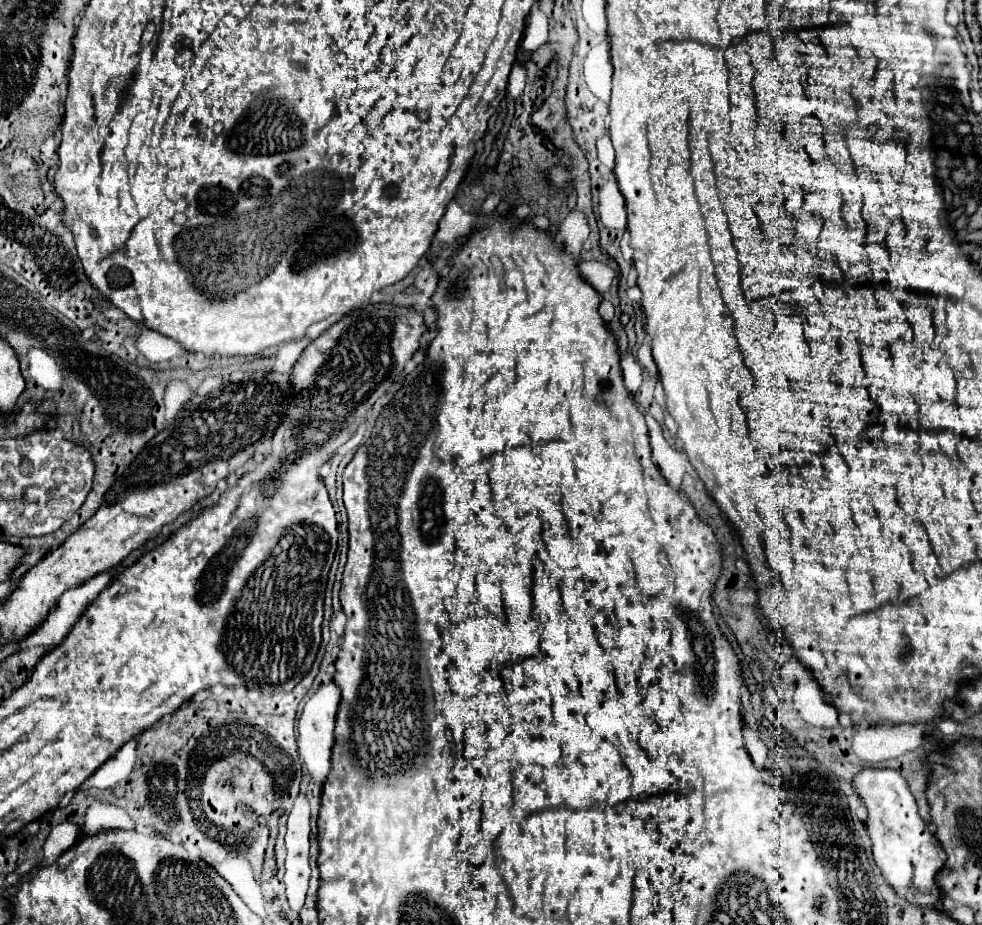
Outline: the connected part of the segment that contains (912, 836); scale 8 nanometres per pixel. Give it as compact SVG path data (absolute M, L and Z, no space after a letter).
M861 769L853 779L853 789L867 807L867 833L873 843L873 857L883 877L903 899L935 909L939 907L939 891L935 875L945 863L945 853L933 837L931 827L919 817L915 799L907 781L895 769Z

